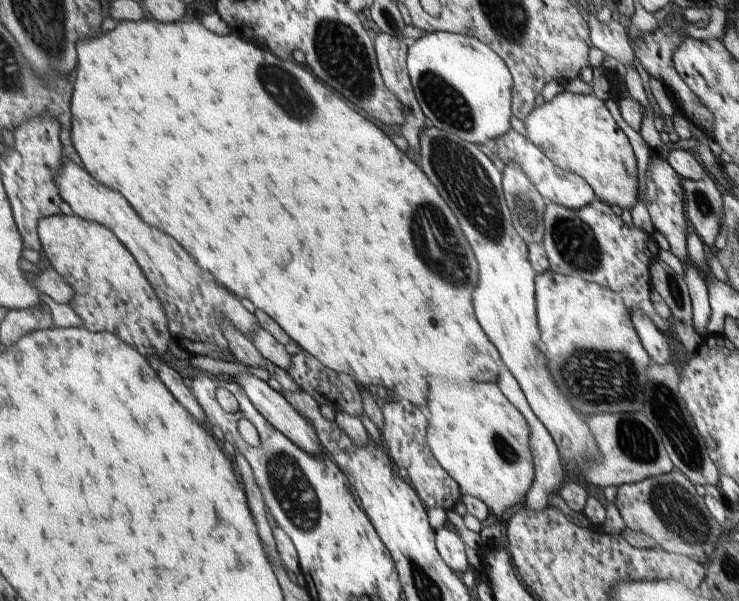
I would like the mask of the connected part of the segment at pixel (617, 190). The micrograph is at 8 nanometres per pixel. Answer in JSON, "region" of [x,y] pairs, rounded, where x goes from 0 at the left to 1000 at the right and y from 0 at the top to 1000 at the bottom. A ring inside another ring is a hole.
{"region":[[[763,151],[746,170],[723,180],[706,201],[714,216],[714,233],[729,243],[758,280],[790,296],[816,338],[850,349],[861,343],[863,270],[850,228],[836,211],[816,166],[804,156],[778,158]]]}

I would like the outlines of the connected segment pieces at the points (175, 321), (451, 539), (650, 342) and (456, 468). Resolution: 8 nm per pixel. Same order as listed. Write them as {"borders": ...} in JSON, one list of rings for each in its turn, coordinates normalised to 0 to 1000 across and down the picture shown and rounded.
{"borders":[[[[91,263],[77,291],[76,306],[85,333],[103,358],[152,381],[177,418],[206,479],[217,486],[215,499],[222,499],[221,514],[226,524],[233,569],[254,586],[256,592],[280,592],[290,586],[313,589],[299,531],[309,532],[333,561],[341,561],[348,552],[349,531],[325,506],[325,496],[292,469],[284,453],[271,446],[237,394],[195,368],[166,321],[135,306],[116,281]]],[[[609,874],[590,882],[594,918],[613,950],[628,953],[636,947],[631,908],[620,885]]],[[[857,512],[853,524],[861,552],[882,602],[889,607],[903,607],[909,597],[915,597],[901,559],[867,512]]],[[[590,636],[585,639],[585,666],[578,666],[579,672],[574,684],[579,692],[578,709],[578,734],[587,759],[593,764],[593,769],[601,777],[601,782],[621,805],[622,819],[625,824],[639,824],[658,837],[658,842],[668,852],[668,855],[677,862],[687,845],[704,839],[709,832],[709,825],[714,824],[717,812],[720,812],[724,799],[724,772],[721,769],[721,749],[720,749],[720,719],[716,710],[713,694],[708,692],[708,687],[701,684],[696,674],[687,667],[682,654],[677,649],[677,644],[671,639],[644,639],[641,642],[636,639],[633,652],[631,652],[631,642],[625,646],[606,646],[601,636]]]]}

